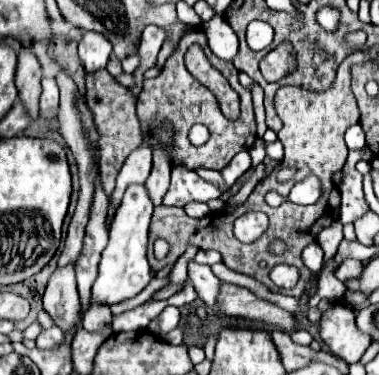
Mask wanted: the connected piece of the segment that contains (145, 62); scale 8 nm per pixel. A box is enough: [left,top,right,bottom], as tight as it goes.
[130,26,166,98]

